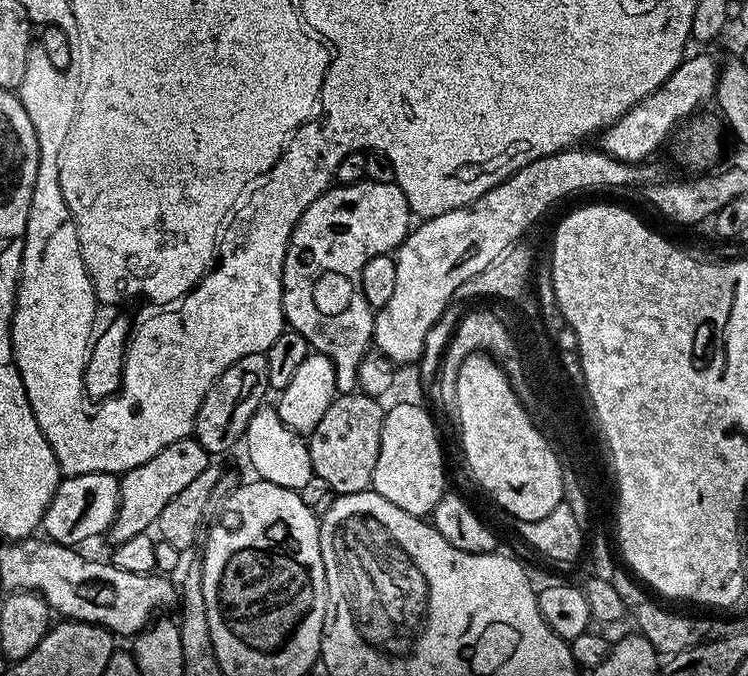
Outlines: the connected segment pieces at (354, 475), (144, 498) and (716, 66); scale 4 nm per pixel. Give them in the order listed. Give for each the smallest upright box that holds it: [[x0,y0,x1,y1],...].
[[306,392,385,496],[110,438,210,545],[599,50,722,164]]

